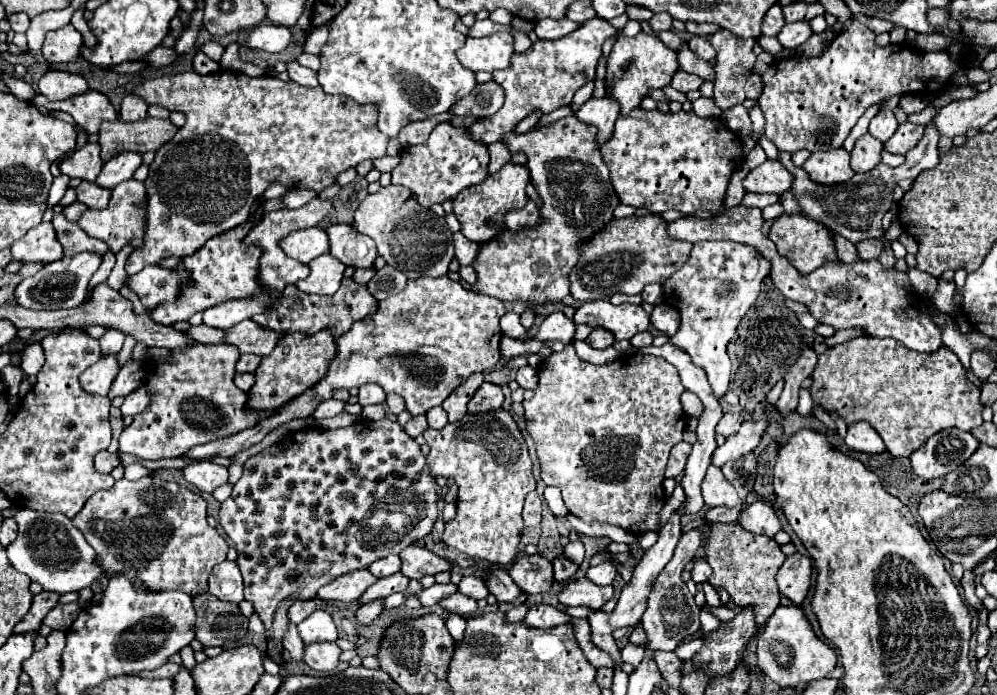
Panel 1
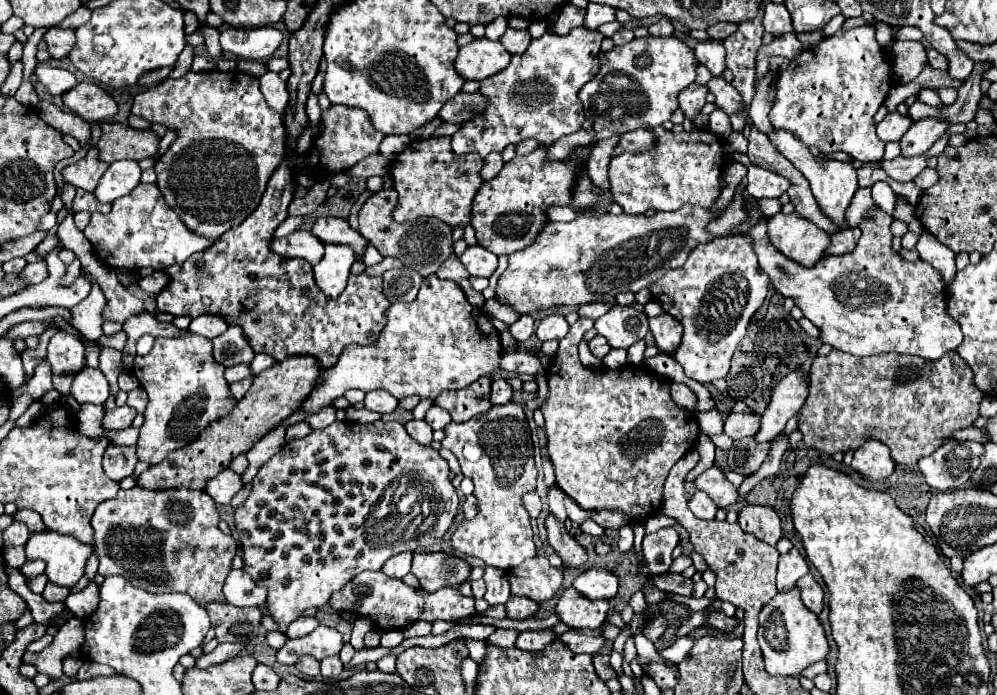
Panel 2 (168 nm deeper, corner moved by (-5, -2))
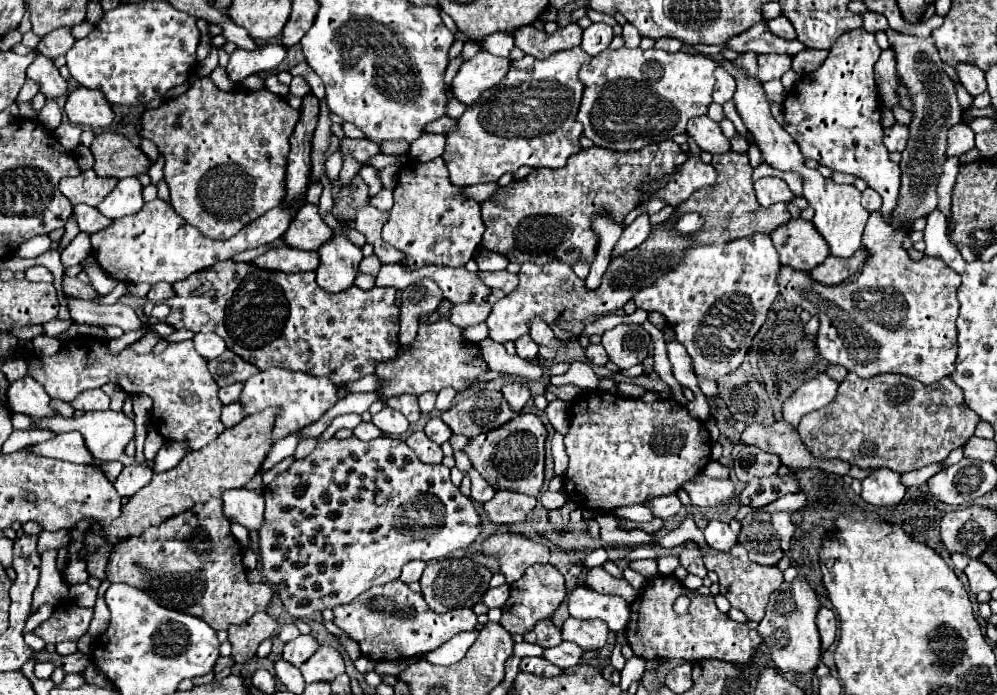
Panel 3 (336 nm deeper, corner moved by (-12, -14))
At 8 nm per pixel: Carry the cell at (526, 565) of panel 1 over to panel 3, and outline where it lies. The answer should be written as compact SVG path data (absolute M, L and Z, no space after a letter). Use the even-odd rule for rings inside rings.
M535 564L525 572L525 576L521 576L517 582L511 584L511 594L501 608L503 614L499 624L511 634L527 634L537 622L549 618L557 610L557 606L565 600L565 596L567 596L565 580L559 574L559 570L551 564Z

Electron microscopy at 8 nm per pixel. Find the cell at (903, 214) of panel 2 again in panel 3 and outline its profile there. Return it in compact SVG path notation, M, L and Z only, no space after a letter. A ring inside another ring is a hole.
M857 28L851 32L845 32L837 38L833 48L829 50L827 60L811 74L803 76L795 88L787 94L785 100L785 130L791 134L791 138L797 142L801 154L805 158L817 160L821 166L827 166L835 172L845 172L855 178L861 178L867 182L869 188L877 190L883 198L881 214L889 220L893 212L893 204L897 204L897 192L899 192L899 166L889 160L889 152L881 140L883 126L881 126L881 104L877 86L873 80L873 66L881 54L881 48L875 42L875 36L865 32L865 28Z

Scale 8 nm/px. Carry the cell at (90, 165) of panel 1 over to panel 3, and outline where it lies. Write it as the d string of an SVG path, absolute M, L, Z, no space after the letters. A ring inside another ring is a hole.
M87 170L75 178L61 180L59 190L71 200L71 204L83 202L89 206L97 206L117 186L117 182L117 178L99 178L93 170Z

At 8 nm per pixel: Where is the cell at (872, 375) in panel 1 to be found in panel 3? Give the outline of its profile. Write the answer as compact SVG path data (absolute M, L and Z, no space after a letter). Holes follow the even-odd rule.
M849 372L839 384L835 400L821 410L809 412L797 430L815 456L841 458L859 468L885 466L901 474L943 462L951 450L973 436L977 422L977 414L965 406L961 390L951 378L923 386L897 374L861 380L855 372Z

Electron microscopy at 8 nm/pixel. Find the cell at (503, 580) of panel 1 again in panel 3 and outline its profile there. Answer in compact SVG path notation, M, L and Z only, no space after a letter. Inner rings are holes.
M547 618L547 620L541 620L537 622L537 626L525 634L525 640L527 642L533 642L533 644L539 644L543 648L553 648L557 644L561 644L561 630L553 626L553 622Z

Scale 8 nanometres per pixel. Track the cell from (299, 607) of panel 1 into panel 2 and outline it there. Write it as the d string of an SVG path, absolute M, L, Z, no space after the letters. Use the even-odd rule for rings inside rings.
M300 616L300 618L296 618L296 620L288 626L286 636L288 636L288 638L300 638L300 636L310 634L316 626L318 626L318 620L316 620L314 616Z

